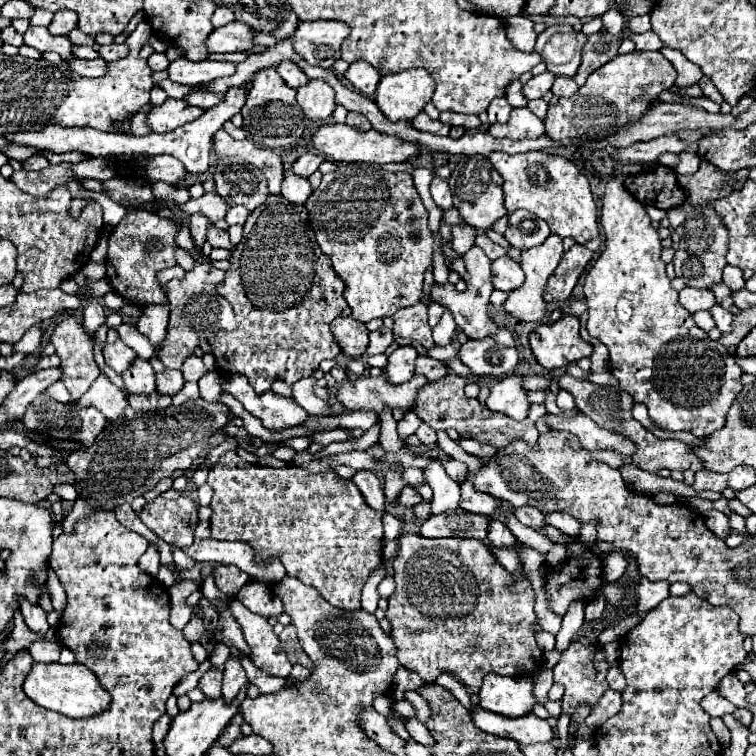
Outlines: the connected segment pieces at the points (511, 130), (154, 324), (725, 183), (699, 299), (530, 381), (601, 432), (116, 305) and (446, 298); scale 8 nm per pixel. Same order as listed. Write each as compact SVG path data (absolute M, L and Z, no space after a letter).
M527 107L513 109L507 123L493 123L489 127L491 137L497 137L497 139L507 137L507 139L513 139L513 141L527 139L527 137L535 139L543 133L545 133L543 121L539 117L535 117Z
M151 305L143 309L143 315L137 321L137 329L153 343L155 351L159 351L161 343L167 337L167 321L169 321L169 307Z
M701 161L701 167L695 175L679 177L679 185L687 193L687 201L691 205L703 205L713 199L727 197L735 189L741 189L749 179L749 169L741 169L737 173L721 173L711 163Z
M685 287L681 293L679 293L679 303L689 311L689 313L695 313L695 311L701 311L701 309L711 309L715 305L715 295L713 291L705 289L693 289L693 287Z
M525 375L523 385L525 385L525 389L531 389L531 391L549 389L549 381L545 377L541 377L541 375Z
M577 411L573 417L563 417L563 415L555 415L555 413L545 413L543 415L545 423L551 429L561 429L561 431L569 431L573 435L579 437L581 447L587 451L595 451L595 449L619 449L623 455L633 455L635 445L617 435L611 433L607 429L601 429L599 425L595 425L587 415L583 415L581 411Z
M109 291L109 293L106 293L103 297L103 301L105 307L107 307L109 311L119 311L124 304L123 297L119 297L115 291Z
M473 245L467 253L465 253L465 267L467 267L467 275L465 275L465 281L467 281L467 291L465 293L459 293L455 291L453 285L445 285L445 287L439 287L439 285L433 285L433 291L431 291L431 299L449 307L453 317L455 317L455 323L457 327L467 335L467 337L493 337L493 333L497 333L497 323L485 313L487 311L487 303L489 303L489 295L493 291L493 285L491 285L491 261L489 257L485 255L485 251L477 245Z

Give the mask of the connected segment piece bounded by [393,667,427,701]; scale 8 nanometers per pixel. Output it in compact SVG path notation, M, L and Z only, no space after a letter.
M399 667L397 675L395 675L395 683L393 683L393 697L395 697L395 701L401 701L401 699L405 699L407 691L419 691L425 685L427 683L421 681L421 677L417 677L417 673L413 673L405 667Z

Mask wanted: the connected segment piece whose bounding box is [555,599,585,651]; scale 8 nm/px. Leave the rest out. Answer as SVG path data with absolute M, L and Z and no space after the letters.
M577 599L577 601L573 601L569 605L567 613L563 615L563 625L561 625L559 633L557 633L557 645L555 647L565 651L583 623L585 623L585 601Z

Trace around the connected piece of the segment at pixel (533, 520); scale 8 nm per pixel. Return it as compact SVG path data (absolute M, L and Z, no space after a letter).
M529 505L515 509L515 517L517 517L523 525L531 527L531 529L537 531L537 533L541 533L541 529L547 525L543 513L541 513L539 509L535 509L535 507L529 507Z

